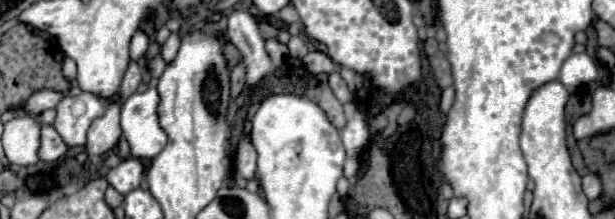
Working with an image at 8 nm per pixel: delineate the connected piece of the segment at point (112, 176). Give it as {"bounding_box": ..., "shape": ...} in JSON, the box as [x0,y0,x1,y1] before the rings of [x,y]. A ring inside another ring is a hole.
{"bounding_box":[107,158,143,194],"shape":[[[125,158],[119,166],[111,168],[107,172],[107,182],[119,192],[129,194],[131,190],[137,190],[143,178],[143,162],[139,158]]]}

